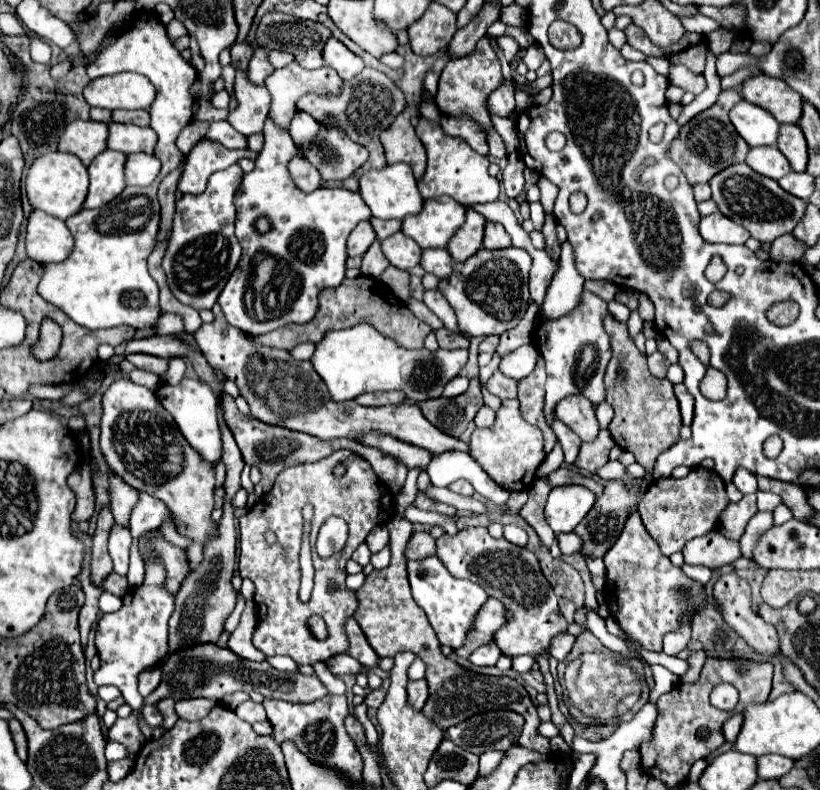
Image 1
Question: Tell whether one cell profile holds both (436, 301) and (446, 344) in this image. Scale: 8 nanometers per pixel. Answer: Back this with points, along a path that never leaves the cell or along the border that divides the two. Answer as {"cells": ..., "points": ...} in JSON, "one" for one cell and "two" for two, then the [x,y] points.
{"cells":"two","points":[[444,327],[448,328],[451,332],[454,332],[455,334],[464,335]]}

